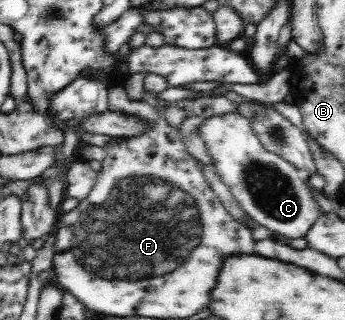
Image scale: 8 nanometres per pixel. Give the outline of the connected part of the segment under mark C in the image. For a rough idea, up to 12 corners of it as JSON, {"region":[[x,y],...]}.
{"region":[[245,115],[197,132],[249,218],[287,239],[320,218],[307,177]]}

